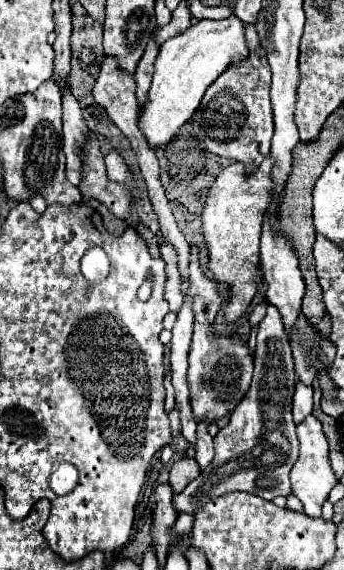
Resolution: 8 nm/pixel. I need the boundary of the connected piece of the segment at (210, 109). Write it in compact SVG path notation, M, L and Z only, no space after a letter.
M247 25L247 47L249 59L241 63L241 67L229 67L229 71L225 71L225 75L221 75L209 91L205 91L205 99L201 99L201 107L193 113L191 125L197 139L205 143L207 151L241 161L247 171L253 171L269 155L273 137L273 113L269 99L271 69L255 25Z

